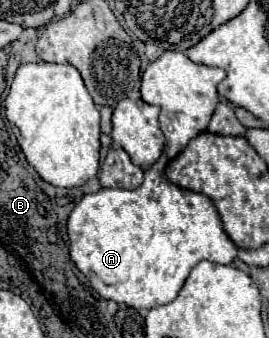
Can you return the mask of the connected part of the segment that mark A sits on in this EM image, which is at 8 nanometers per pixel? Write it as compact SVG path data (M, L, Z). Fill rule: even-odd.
M165 157L145 171L145 179L137 189L115 187L85 195L67 219L71 259L103 299L111 299L133 309L153 309L171 303L177 297L187 275L199 261L207 259L211 263L229 265L237 255L237 247L225 235L211 199L203 193L187 191L169 183L163 169Z

